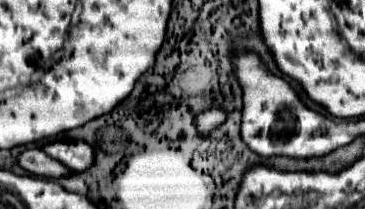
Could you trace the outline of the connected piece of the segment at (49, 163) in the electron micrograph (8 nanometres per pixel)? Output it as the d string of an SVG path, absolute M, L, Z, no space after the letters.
M25 149L19 155L19 165L29 173L35 173L39 177L49 177L49 179L61 179L73 173L61 161L49 157L43 149Z

